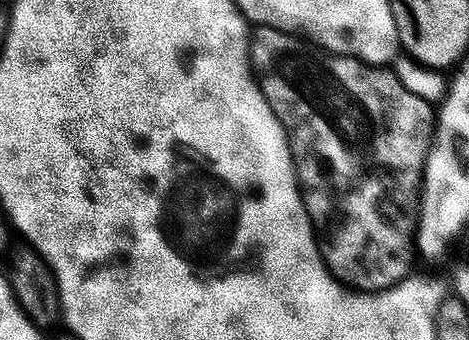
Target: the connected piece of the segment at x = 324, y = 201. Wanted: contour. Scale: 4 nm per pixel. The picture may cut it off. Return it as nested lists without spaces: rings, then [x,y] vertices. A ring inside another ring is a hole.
[[[256,26],[250,32],[247,48],[251,58],[251,69],[255,72],[255,80],[259,83],[261,93],[265,101],[269,101],[269,109],[273,109],[277,121],[281,121],[287,134],[295,176],[299,178],[299,191],[303,194],[303,204],[309,213],[312,225],[315,226],[319,252],[323,254],[325,265],[343,286],[368,293],[394,287],[402,279],[408,278],[410,271],[407,270],[411,267],[411,251],[413,255],[413,234],[417,222],[423,166],[427,160],[427,151],[431,148],[431,137],[435,134],[436,108],[421,97],[417,97],[417,93],[409,93],[409,89],[401,85],[394,70],[383,65],[362,63],[351,55],[335,55],[331,51],[324,51],[322,47],[316,47],[314,43],[293,35],[290,31]]]

